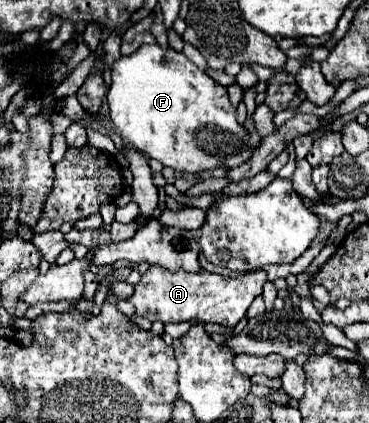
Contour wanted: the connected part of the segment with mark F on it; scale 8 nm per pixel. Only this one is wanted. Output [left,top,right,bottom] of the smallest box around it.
[107,43,251,173]

